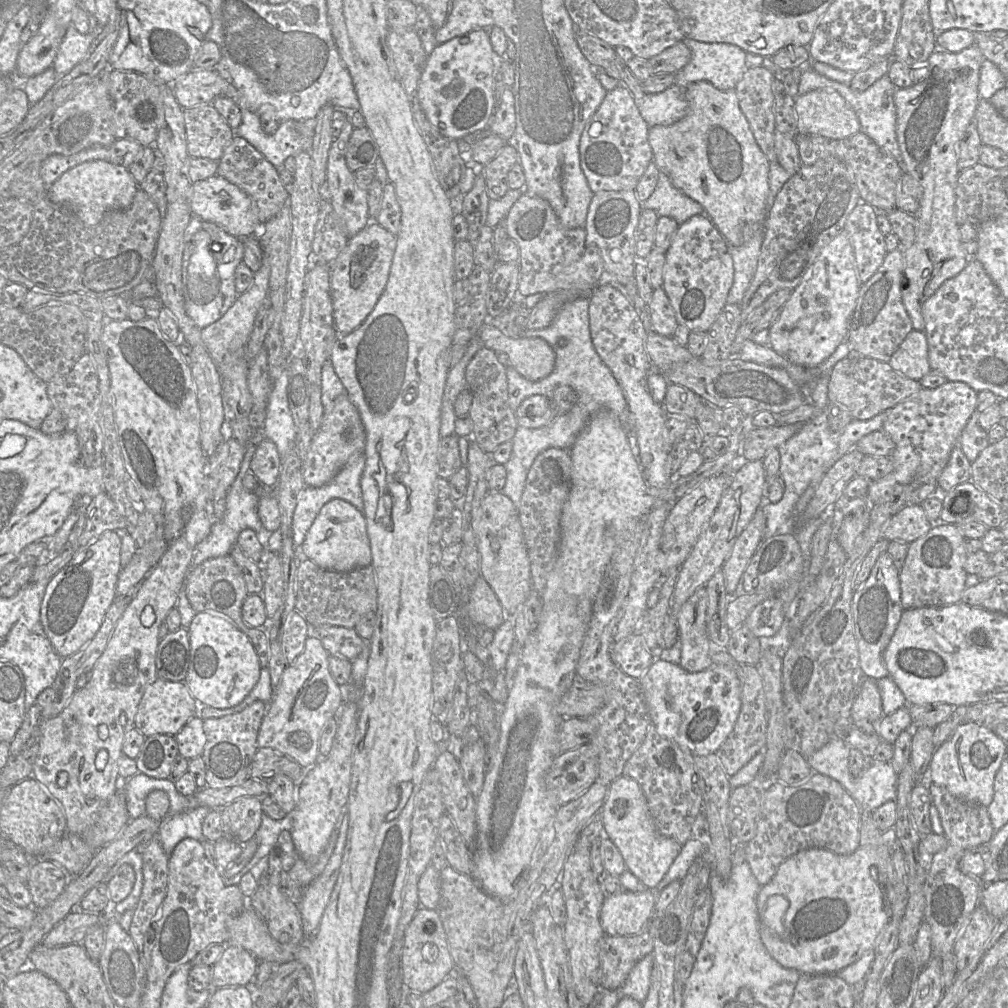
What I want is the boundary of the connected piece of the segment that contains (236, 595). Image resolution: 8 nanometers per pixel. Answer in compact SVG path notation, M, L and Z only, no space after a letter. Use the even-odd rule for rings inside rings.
M230 554L208 559L194 568L191 568L190 565L185 578L185 589L190 605L196 613L206 610L222 613L249 637L255 648L261 667L268 667L270 660L268 635L265 630L248 626L242 618L242 605L248 596L248 591L242 572Z

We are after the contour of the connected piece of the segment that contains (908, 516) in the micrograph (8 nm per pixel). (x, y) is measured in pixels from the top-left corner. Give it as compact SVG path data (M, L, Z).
M920 504L904 507L882 528L882 538L908 544L926 535L934 526Z

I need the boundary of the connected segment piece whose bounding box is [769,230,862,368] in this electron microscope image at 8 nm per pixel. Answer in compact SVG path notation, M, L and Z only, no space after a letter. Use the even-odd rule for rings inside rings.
M842 230L821 250L804 280L782 307L779 319L769 328L771 348L805 368L824 362L847 339L848 320L856 307L861 285L853 248Z

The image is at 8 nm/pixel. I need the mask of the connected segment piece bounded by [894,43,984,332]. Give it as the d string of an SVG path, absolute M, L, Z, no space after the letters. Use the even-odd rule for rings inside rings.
M974 43L973 45L971 45L970 47L960 51L960 52L949 52L949 51L934 51L928 59L928 67L929 67L929 75L927 76L927 78L919 83L914 83L912 86L908 87L908 88L897 88L894 94L894 103L895 103L895 107L896 107L896 136L897 136L897 141L898 141L898 145L899 145L899 149L901 152L901 161L900 161L900 166L902 168L903 173L909 173L915 180L917 180L919 182L919 184L921 185L922 189L923 189L923 194L921 197L921 201L920 201L920 206L919 209L914 213L914 216L916 218L916 235L915 235L915 239L912 243L912 245L908 248L903 248L903 252L904 252L904 258L905 258L905 268L903 271L903 278L902 278L902 282L901 282L901 294L902 294L902 302L903 305L906 309L906 312L911 320L912 323L912 327L913 330L918 330L918 331L923 331L925 330L925 323L924 323L924 319L922 316L922 305L924 304L924 302L931 296L933 295L933 293L948 279L954 277L955 275L957 275L959 272L961 272L963 270L963 268L966 266L966 264L968 263L968 258L974 258L974 257L968 257L967 254L965 253L965 251L963 250L962 247L962 239L961 239L961 235L959 232L959 228L957 225L957 221L956 221L956 217L955 217L955 200L956 200L956 185L957 185L957 180L958 180L958 176L959 176L959 169L958 169L958 144L960 142L960 140L962 139L968 125L974 120L974 115L978 106L978 103L980 101L980 97L978 94L978 83L979 83L979 72L980 72L980 66L981 63L984 60L984 56L980 50L980 48L978 47L978 45L976 43Z

